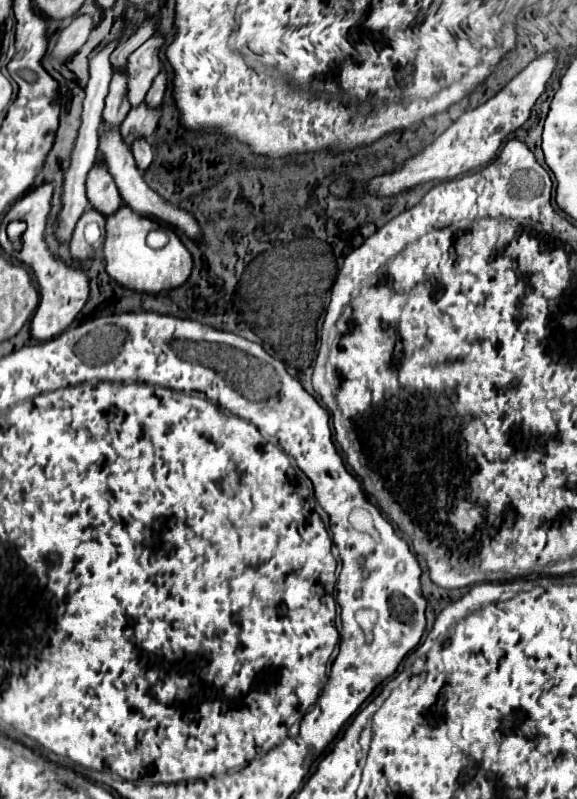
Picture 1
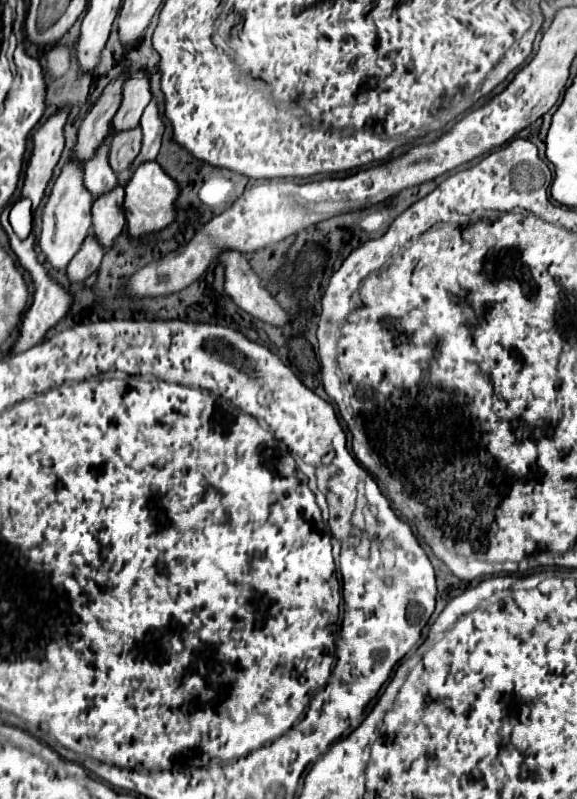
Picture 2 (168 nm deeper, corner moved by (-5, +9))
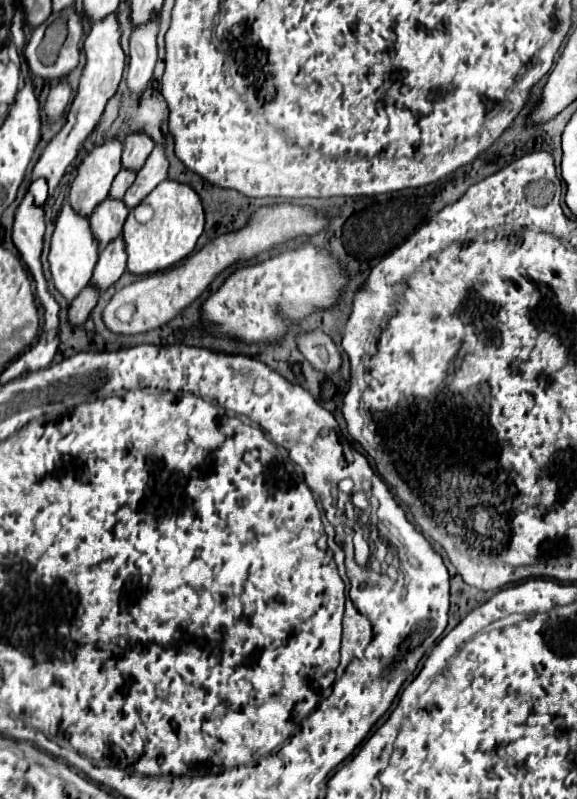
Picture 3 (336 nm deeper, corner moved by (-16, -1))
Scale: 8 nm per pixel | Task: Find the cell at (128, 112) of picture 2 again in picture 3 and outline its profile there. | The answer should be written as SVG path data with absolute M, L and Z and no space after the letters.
M132 133L124 141L124 153L122 153L122 167L130 171L140 171L152 153L154 143L144 133Z

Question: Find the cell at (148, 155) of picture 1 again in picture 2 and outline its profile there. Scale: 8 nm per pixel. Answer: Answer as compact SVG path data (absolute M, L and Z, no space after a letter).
M147 161L141 163L129 185L125 187L125 217L127 217L127 231L131 237L141 237L153 231L161 231L163 227L167 227L173 219L175 219L175 197L179 193L177 183L159 167L159 163L155 161Z

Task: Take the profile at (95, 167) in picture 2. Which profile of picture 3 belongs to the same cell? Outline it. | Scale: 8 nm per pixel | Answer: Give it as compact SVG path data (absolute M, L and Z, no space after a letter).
M106 199L104 203L100 203L100 207L96 207L96 211L90 217L90 229L100 249L112 243L122 233L126 215L128 209L124 207L124 201Z

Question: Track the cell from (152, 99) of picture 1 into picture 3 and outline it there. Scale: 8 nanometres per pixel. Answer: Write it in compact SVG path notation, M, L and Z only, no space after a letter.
M154 147L146 167L136 175L134 185L124 195L126 207L134 209L146 195L150 195L156 189L156 185L166 179L166 171L168 171L168 161L164 155L164 147Z

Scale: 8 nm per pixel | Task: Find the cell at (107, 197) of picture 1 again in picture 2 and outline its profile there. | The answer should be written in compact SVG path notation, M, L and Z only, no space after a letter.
M115 185L111 191L99 195L93 201L93 231L97 233L97 239L101 239L103 247L109 247L125 227L123 199L125 189L121 185Z

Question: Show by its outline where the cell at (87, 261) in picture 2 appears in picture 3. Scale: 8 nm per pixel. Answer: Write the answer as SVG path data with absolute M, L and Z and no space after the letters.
M90 285L84 289L84 293L80 293L72 303L70 303L70 309L68 309L68 321L72 327L82 327L90 315L90 311L94 309L98 301L98 295L96 291L90 289Z

